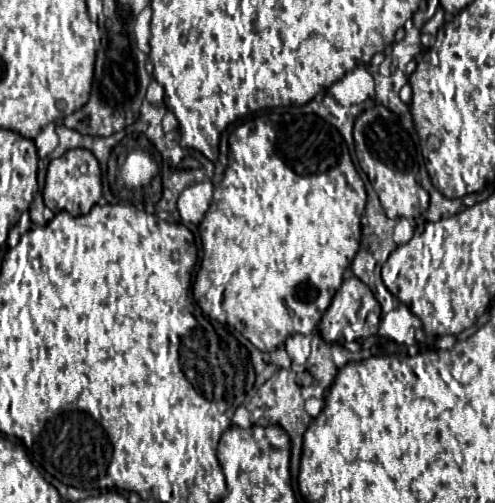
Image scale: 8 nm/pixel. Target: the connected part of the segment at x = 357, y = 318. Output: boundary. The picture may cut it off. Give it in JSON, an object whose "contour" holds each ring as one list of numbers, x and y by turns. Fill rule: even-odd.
{"contour":[[352,277,348,281,342,283,340,291,336,291,328,311,322,317,320,323,320,333,326,341,330,343,338,343,338,341,354,341,354,339,362,339,362,337,370,337,378,331,380,325,380,303,376,301,376,297,372,295,370,287,364,285,360,279]]}

